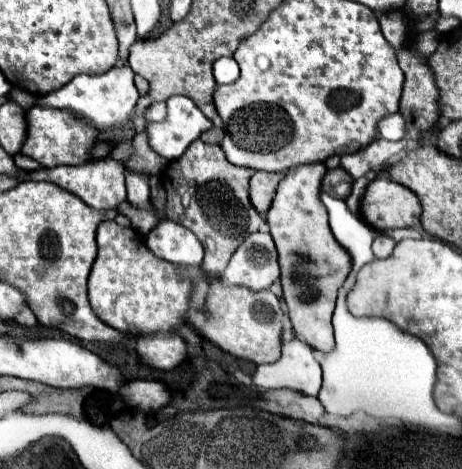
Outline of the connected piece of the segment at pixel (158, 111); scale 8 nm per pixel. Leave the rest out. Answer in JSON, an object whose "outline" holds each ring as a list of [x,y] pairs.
{"outline":[[[151,103],[151,105],[145,109],[145,119],[147,119],[147,123],[163,121],[165,115],[167,115],[167,107],[165,107],[165,103]]]}

